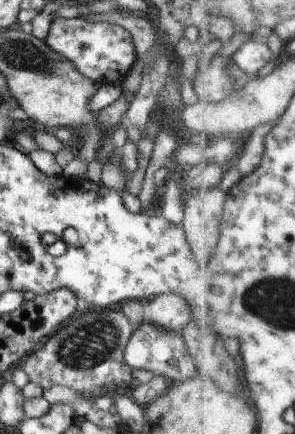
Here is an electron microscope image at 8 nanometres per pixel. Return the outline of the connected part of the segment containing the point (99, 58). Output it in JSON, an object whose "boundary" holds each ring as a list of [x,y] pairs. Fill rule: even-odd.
{"boundary":[[[84,16],[53,19],[43,42],[53,52],[63,56],[63,60],[69,60],[83,78],[98,87],[106,84],[119,85],[135,61],[135,49],[127,30],[107,22],[89,22]]]}

